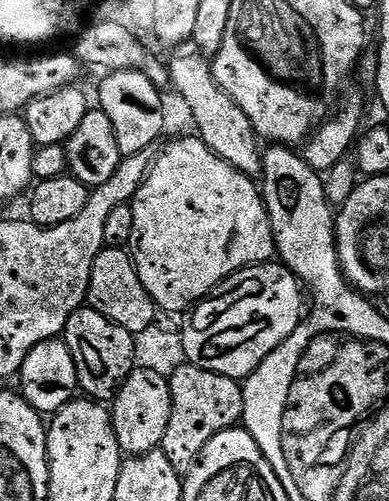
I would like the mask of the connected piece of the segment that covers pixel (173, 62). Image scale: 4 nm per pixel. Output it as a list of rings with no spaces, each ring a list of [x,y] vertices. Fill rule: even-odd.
[[[186,42],[172,49],[173,57],[168,57],[169,82],[172,91],[177,91],[185,99],[189,112],[193,115],[193,124],[197,127],[196,135],[210,150],[219,154],[223,162],[235,166],[244,176],[254,178],[262,175],[262,145],[251,126],[251,118],[239,110],[239,106],[221,89],[213,76],[213,65],[192,43]]]

